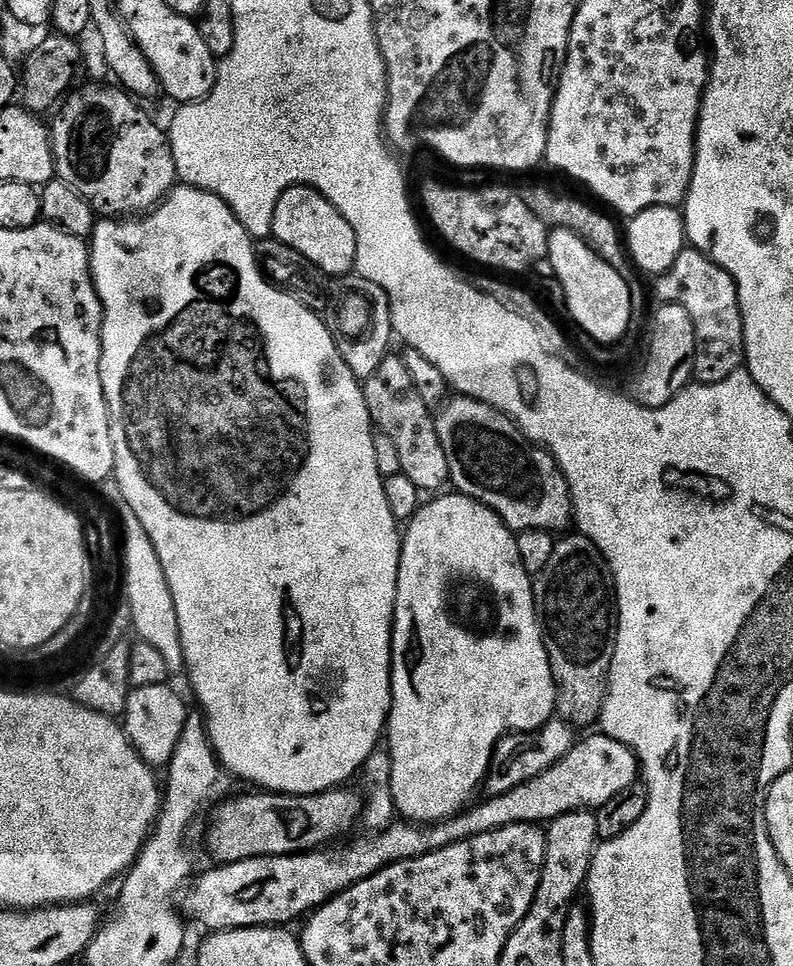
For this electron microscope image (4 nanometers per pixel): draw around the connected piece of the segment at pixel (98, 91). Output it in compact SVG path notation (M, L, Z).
M88 84L85 88L78 88L79 87L77 87L75 91L63 101L62 107L55 113L55 116L57 115L56 121L51 121L50 124L50 131L52 134L52 153L54 154L54 162L56 163L56 176L62 182L72 184L74 190L78 190L78 194L82 194L82 198L86 198L86 202L90 202L90 206L95 210L97 217L139 218L151 212L152 209L157 208L158 205L164 202L164 199L166 199L169 192L177 187L178 184L176 167L174 166L174 154L172 153L172 143L168 141L167 131L165 131L163 127L160 129L142 109L136 108L137 101L119 86L107 88L104 84Z

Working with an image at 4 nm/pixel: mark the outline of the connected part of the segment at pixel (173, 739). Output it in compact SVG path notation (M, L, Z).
M142 686L133 688L128 693L122 727L139 756L152 765L153 769L160 770L167 766L170 758L174 758L174 746L178 746L178 738L182 738L182 726L186 726L186 718L189 715L190 708L184 705L183 698L172 686Z

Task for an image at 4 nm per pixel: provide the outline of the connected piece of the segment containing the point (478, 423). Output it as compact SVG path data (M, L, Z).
M453 395L444 407L435 413L438 442L446 450L446 462L450 466L450 484L459 495L469 496L492 508L502 519L504 525L519 534L526 530L546 530L556 534L574 520L569 486L556 459L548 449L532 443L516 423L494 406L484 404L469 396Z

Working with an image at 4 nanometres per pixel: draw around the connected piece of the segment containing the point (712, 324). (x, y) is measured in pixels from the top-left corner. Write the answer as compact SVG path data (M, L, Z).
M686 246L678 258L674 258L674 266L666 270L655 281L657 301L666 304L680 304L690 314L690 322L694 322L694 334L696 335L696 361L692 367L692 375L695 383L717 384L730 374L741 371L745 367L744 355L744 319L740 313L740 299L738 298L738 286L734 278L722 266L718 266L706 254L702 254L697 248Z

